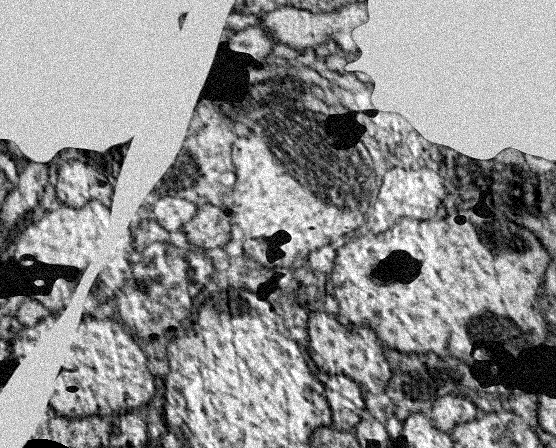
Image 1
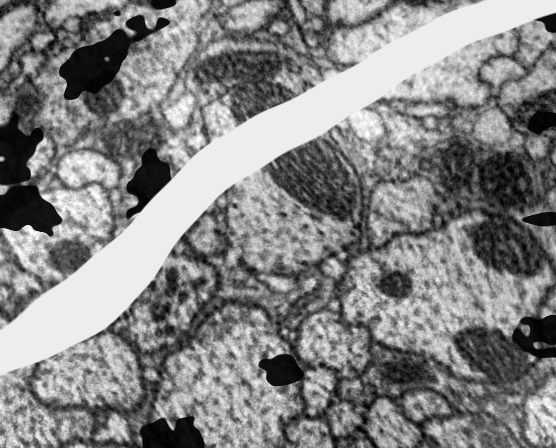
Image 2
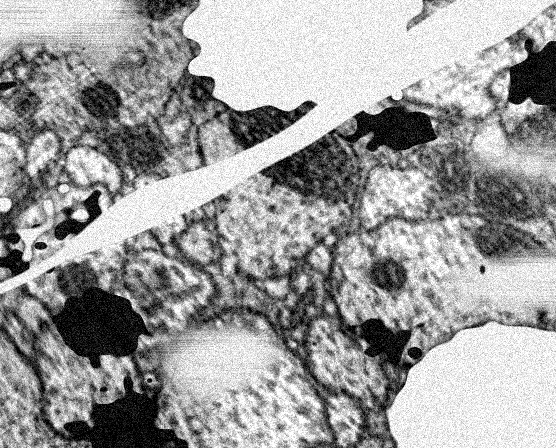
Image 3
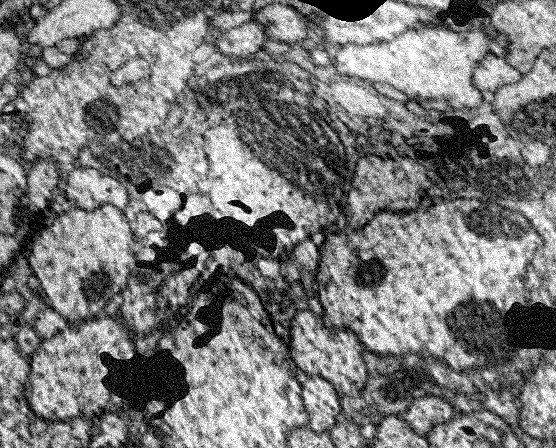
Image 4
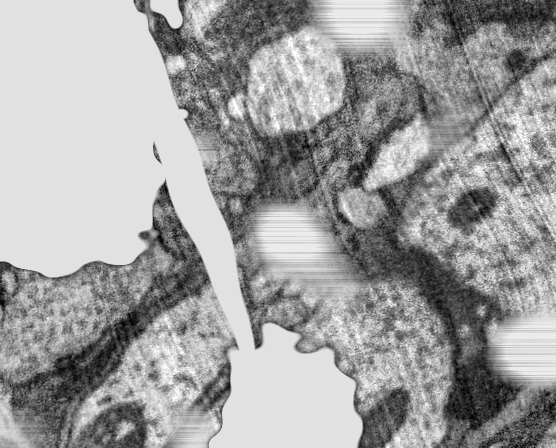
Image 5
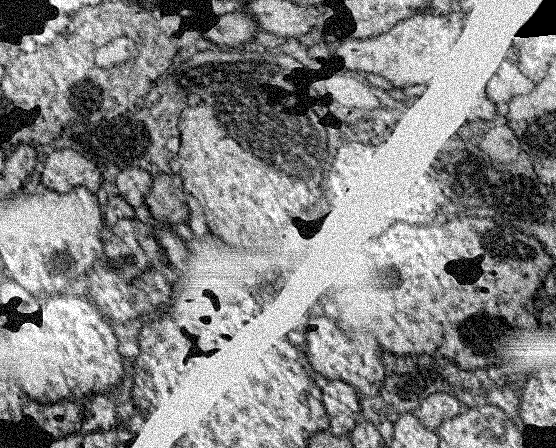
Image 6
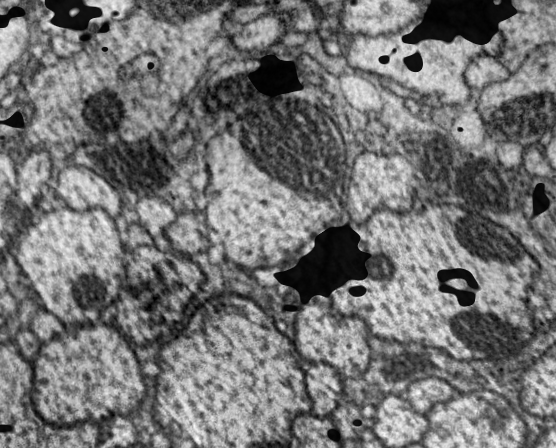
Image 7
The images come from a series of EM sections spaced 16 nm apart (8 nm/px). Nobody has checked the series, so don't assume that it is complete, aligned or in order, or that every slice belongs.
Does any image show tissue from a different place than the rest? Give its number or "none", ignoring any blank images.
5

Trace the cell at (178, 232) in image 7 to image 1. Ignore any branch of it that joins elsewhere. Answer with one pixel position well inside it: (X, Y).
(208, 231)

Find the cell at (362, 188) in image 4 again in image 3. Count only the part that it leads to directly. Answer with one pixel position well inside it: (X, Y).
(406, 194)

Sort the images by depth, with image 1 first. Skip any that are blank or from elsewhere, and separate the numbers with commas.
1, 6, 4, 7, 3, 2

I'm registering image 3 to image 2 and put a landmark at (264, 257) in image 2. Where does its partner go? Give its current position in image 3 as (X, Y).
(258, 260)

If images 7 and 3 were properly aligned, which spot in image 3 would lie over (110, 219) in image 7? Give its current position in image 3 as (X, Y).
(108, 194)

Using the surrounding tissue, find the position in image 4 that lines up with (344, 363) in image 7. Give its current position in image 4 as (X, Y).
(341, 380)

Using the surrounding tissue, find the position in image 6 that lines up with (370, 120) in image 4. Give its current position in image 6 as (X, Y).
(358, 110)

